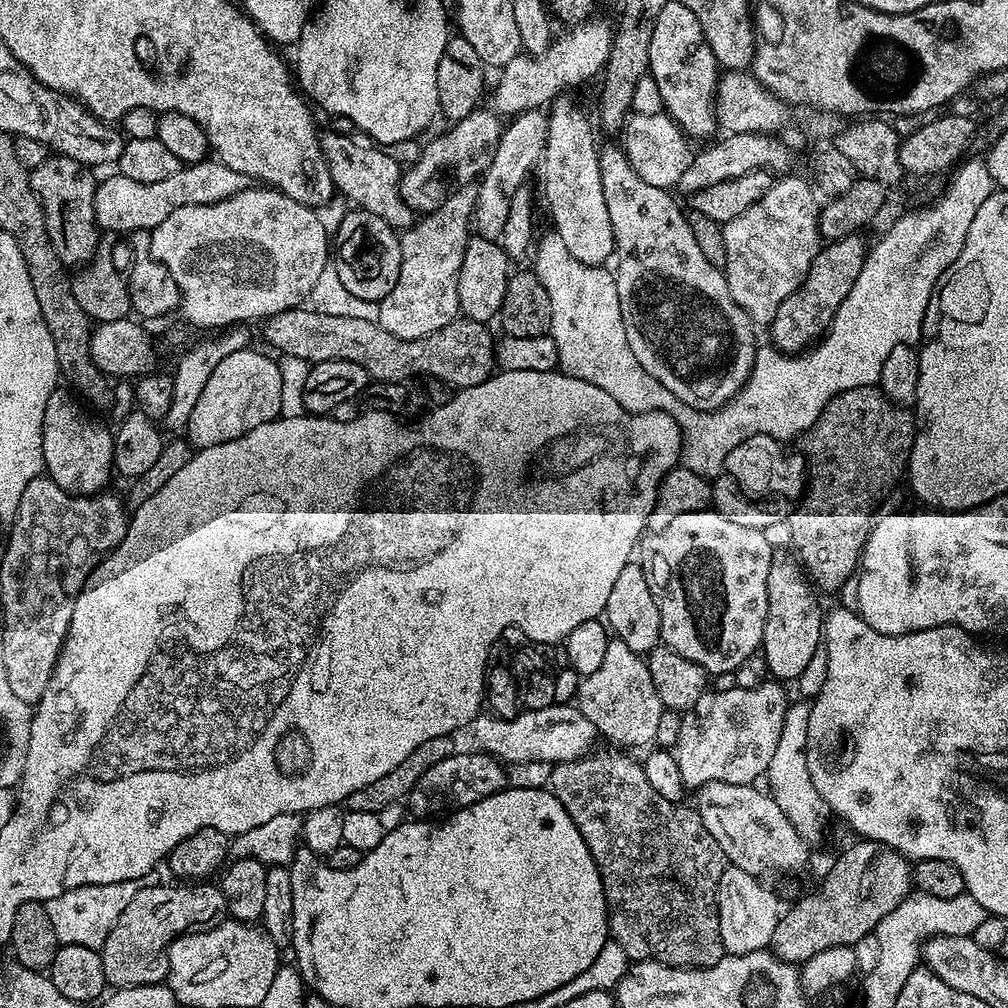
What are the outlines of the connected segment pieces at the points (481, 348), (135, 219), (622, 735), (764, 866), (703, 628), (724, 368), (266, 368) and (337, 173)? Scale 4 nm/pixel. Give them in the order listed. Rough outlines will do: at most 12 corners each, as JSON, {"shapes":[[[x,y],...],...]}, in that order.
{"shapes":[[[278,310],[265,342],[309,366],[459,390],[497,367],[491,327],[457,318],[403,340],[377,321]],[[215,158],[162,182],[97,183],[97,229],[147,233],[182,206],[244,192],[246,174]],[[609,639],[575,703],[628,750],[666,716],[647,659]],[[750,784],[695,793],[731,867],[792,872],[809,845],[782,806]],[[715,510],[642,544],[661,641],[709,674],[763,642],[774,544]],[[600,148],[626,342],[703,412],[758,347],[673,193]],[[251,347],[214,367],[186,427],[193,449],[280,413],[280,367]],[[321,131],[332,187],[391,228],[412,227],[391,151]]]}

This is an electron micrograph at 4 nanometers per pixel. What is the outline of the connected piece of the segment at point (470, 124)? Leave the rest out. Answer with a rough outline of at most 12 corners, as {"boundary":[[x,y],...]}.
{"boundary":[[481,106],[421,147],[425,177],[448,168],[479,181],[498,150],[501,117]]}

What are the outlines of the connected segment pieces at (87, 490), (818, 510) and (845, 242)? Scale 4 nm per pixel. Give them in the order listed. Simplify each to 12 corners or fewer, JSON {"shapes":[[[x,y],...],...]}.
{"shapes":[[[71,391],[43,411],[48,478],[94,496],[114,476],[112,438]],[[879,387],[835,396],[799,441],[787,517],[821,593],[857,575],[917,427]],[[863,235],[821,247],[778,306],[771,343],[815,345],[864,265]]]}

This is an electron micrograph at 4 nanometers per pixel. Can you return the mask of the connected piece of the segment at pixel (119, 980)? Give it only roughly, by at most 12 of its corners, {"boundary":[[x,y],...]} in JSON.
{"boundary":[[212,882],[141,886],[98,951],[113,989],[159,984],[168,945],[228,916]]}

